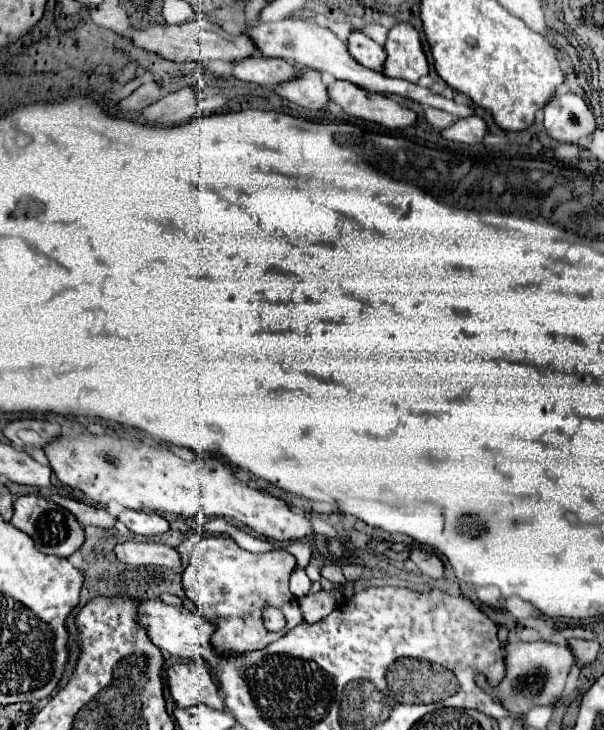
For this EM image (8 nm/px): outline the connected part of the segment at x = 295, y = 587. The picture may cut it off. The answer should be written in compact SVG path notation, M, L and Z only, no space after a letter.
M298 567L298 569L294 571L294 575L290 577L290 591L300 599L300 597L308 595L310 587L312 587L312 583L310 583L308 575L304 573L304 569L302 569L302 567Z

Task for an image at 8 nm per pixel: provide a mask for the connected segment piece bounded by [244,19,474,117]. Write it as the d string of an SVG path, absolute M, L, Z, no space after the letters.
M282 19L282 21L258 21L258 25L250 27L244 31L256 45L256 51L264 57L282 57L286 61L292 61L300 67L310 67L310 69L316 69L316 71L328 71L332 73L336 79L346 79L346 81L352 81L368 91L374 91L374 93L382 93L382 95L390 95L390 93L396 93L396 95L402 95L402 97L410 97L422 105L430 105L430 107L436 107L436 109L442 109L442 111L448 111L456 117L466 117L470 113L474 113L468 105L458 105L450 99L444 99L442 95L436 95L432 93L430 89L426 87L420 87L416 83L410 83L406 79L392 79L392 77L386 77L378 71L372 71L360 63L354 63L350 51L348 51L348 45L344 41L340 41L330 29L326 27L320 27L316 23L310 23L310 21L302 21L302 19Z

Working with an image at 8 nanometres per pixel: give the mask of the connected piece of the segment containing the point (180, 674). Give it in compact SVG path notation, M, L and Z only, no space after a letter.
M176 663L166 671L168 687L176 701L176 707L186 709L194 705L208 705L222 711L224 699L218 685L206 665L200 663Z

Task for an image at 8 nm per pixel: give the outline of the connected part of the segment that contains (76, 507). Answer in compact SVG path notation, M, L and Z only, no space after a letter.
M50 495L50 499L54 499L54 503L66 507L66 509L70 509L76 515L78 523L96 525L96 527L102 527L102 529L110 529L116 523L116 517L110 515L110 511L106 507L94 507L94 505L78 503L78 501L62 497L62 495Z

